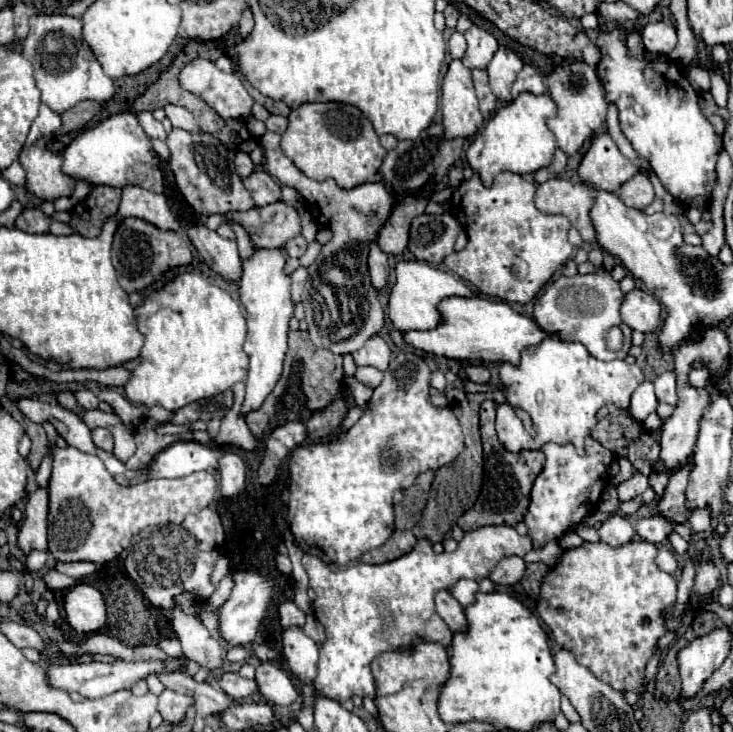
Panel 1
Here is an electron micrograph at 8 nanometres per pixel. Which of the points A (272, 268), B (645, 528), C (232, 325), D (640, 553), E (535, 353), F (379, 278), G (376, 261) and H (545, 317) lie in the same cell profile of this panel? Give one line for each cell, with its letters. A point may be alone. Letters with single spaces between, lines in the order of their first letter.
A
B
C
D
E
F G
H

